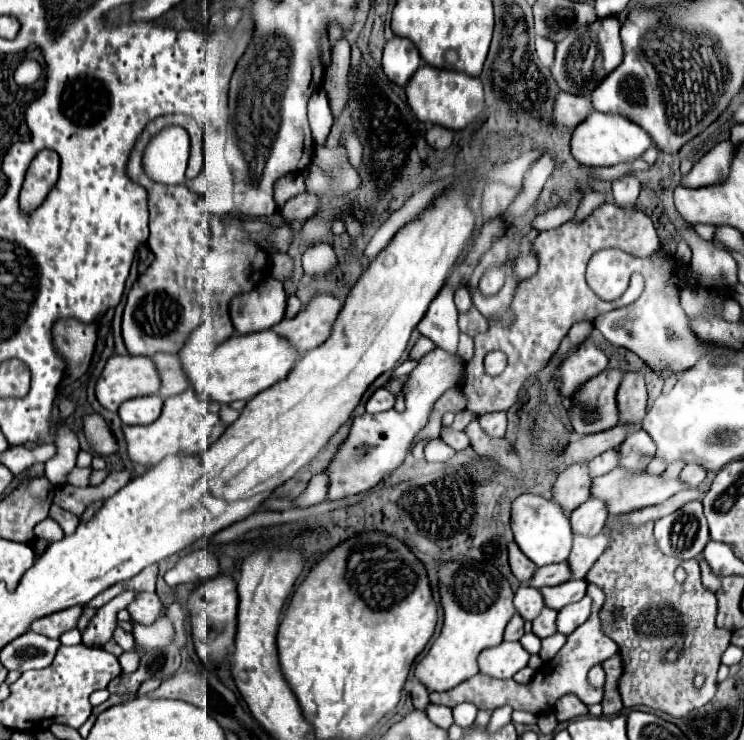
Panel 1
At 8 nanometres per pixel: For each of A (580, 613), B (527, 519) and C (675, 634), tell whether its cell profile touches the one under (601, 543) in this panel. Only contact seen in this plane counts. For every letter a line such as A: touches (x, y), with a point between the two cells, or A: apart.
A: apart
B: touches (571, 547)
C: touches (600, 554)

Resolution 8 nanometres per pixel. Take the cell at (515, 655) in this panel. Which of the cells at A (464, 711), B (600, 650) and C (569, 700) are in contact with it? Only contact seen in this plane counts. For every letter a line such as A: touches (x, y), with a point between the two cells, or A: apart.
A: apart
B: touches (495, 677)
C: apart

